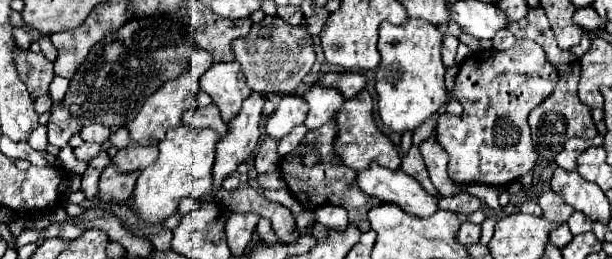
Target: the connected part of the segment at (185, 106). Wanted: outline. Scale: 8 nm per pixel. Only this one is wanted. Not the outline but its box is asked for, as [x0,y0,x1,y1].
[127,48,213,144]

